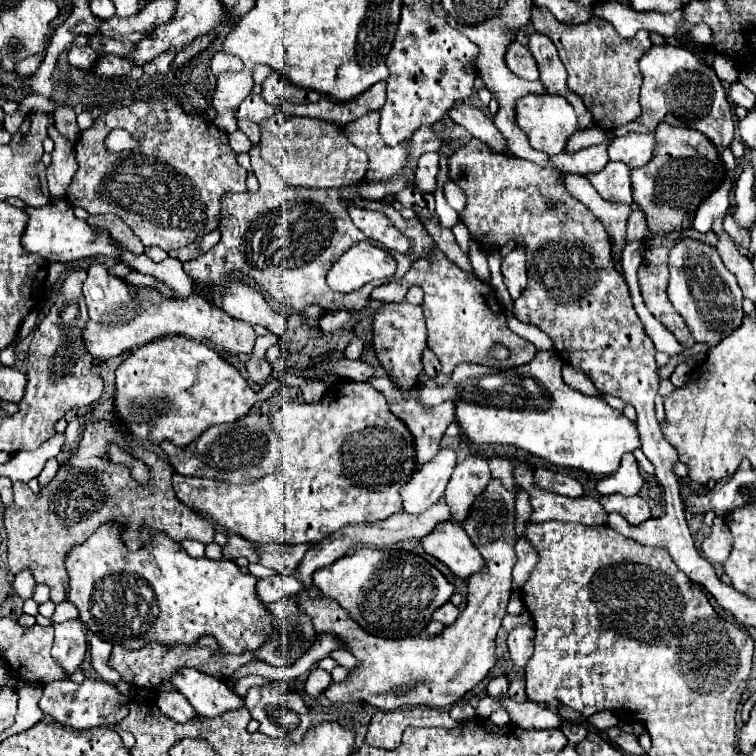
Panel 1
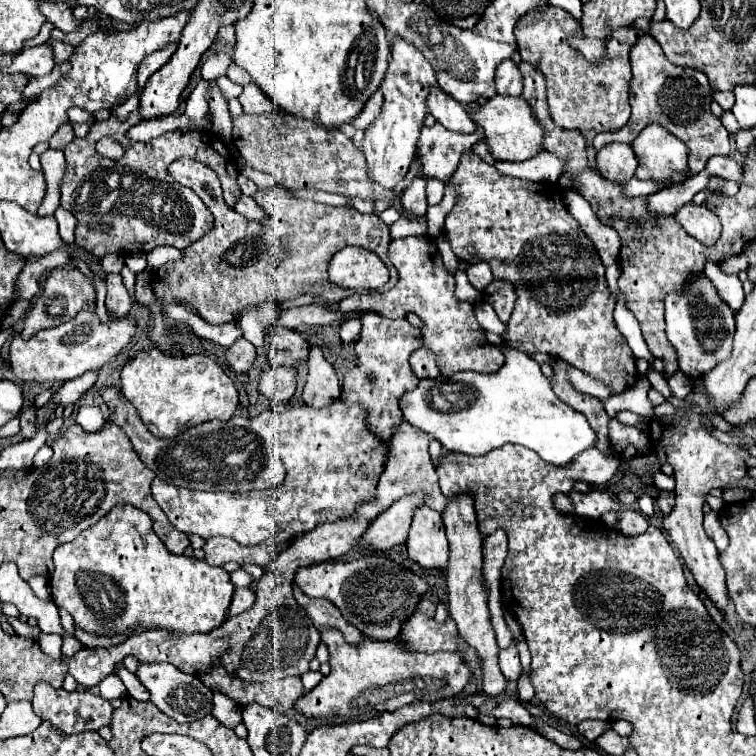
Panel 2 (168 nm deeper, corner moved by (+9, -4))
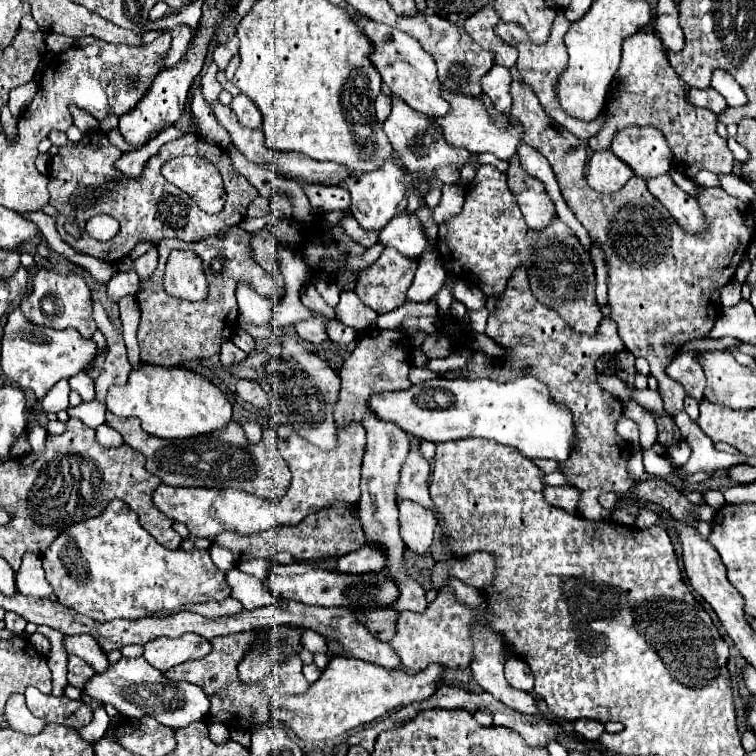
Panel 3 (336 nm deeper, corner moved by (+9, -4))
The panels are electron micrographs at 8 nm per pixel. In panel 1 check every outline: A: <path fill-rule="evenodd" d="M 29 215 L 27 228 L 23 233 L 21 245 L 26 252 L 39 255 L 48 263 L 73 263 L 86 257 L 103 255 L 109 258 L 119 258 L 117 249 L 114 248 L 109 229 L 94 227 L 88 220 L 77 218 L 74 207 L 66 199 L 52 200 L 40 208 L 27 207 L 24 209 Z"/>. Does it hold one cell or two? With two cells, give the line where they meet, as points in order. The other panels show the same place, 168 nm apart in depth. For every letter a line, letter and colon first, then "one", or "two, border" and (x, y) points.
A: one

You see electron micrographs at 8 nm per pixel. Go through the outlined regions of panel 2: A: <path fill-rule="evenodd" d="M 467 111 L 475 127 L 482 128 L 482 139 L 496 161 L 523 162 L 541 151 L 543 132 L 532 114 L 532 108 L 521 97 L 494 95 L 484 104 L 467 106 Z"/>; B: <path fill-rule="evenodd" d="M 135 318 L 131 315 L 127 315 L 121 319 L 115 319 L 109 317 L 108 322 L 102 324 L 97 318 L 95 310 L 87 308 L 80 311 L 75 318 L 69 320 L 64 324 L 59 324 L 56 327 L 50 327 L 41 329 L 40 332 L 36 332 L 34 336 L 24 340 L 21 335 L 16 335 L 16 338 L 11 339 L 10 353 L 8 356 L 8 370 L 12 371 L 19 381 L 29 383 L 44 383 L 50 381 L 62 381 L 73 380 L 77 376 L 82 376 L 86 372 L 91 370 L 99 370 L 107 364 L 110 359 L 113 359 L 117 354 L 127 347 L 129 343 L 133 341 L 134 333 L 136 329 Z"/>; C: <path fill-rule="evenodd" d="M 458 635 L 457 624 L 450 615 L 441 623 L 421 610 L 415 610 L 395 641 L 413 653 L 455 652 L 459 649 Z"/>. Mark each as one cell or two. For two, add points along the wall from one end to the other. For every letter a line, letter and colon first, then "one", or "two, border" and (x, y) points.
A: one
B: one
C: one

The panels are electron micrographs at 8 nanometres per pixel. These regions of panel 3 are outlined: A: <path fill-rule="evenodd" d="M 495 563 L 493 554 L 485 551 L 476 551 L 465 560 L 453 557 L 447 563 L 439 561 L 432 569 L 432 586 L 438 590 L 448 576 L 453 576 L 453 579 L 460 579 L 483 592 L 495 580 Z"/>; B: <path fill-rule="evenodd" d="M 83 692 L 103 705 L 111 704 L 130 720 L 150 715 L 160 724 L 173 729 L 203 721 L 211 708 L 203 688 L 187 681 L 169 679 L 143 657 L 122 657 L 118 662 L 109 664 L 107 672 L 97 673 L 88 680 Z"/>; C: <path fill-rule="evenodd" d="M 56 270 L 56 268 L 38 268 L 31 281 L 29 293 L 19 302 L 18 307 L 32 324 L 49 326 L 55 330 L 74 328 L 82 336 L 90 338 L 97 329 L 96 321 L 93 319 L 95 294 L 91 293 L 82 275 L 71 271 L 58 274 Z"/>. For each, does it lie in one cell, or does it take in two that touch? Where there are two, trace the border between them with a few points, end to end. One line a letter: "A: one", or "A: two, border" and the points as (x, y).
A: one
B: one
C: one

